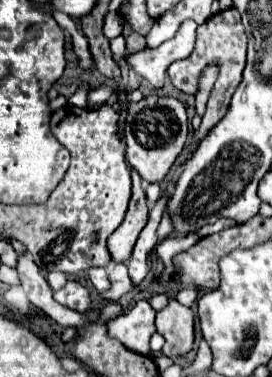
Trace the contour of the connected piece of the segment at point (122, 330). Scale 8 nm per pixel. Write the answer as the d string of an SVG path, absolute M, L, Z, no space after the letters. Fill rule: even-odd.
M147 299L137 301L131 311L121 317L115 317L107 323L109 337L121 341L127 349L137 351L141 355L149 353L149 337L155 331L155 309Z

